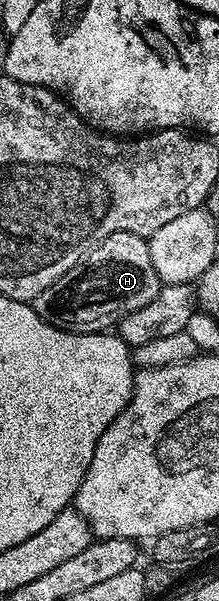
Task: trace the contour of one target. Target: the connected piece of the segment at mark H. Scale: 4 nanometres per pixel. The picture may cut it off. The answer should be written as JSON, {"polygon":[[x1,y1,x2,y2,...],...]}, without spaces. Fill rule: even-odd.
{"polygon":[[114,233,95,244,54,285,42,289,30,305,42,321,54,325,56,330,89,336,103,332,103,327,111,323,113,326,126,313,134,313,134,309,142,309,142,305,154,301,161,286,154,263,150,261,147,238,134,233]]}

